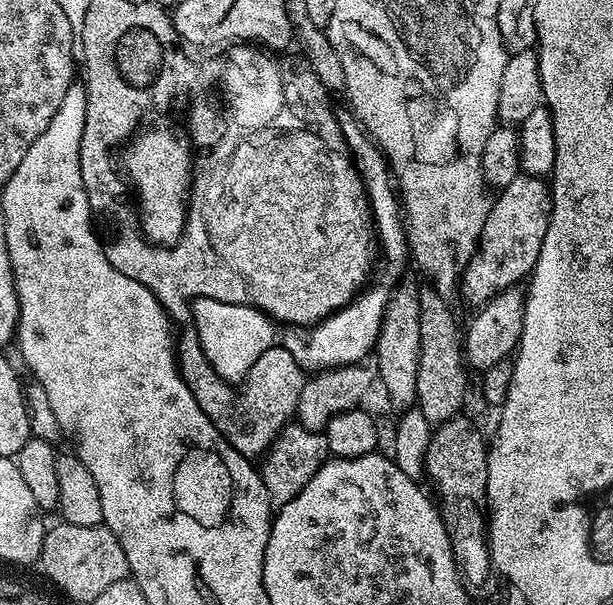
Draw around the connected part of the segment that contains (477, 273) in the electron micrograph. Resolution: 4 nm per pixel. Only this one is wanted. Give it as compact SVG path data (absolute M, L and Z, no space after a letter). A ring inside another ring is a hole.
M518 174L496 196L490 203L481 231L479 250L470 258L459 285L459 296L472 306L483 305L495 298L495 294L520 285L520 280L524 281L532 273L543 238L547 238L549 211L553 209L553 202L550 185L542 177Z

